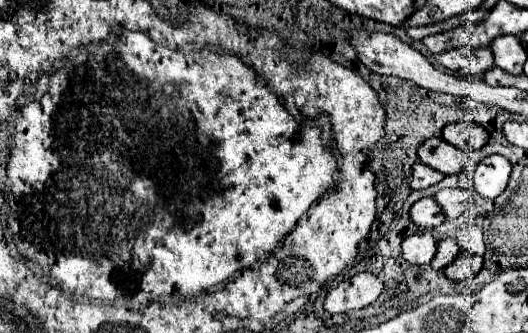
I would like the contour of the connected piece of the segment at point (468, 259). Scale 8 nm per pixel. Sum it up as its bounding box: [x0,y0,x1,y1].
[445,251,483,281]

